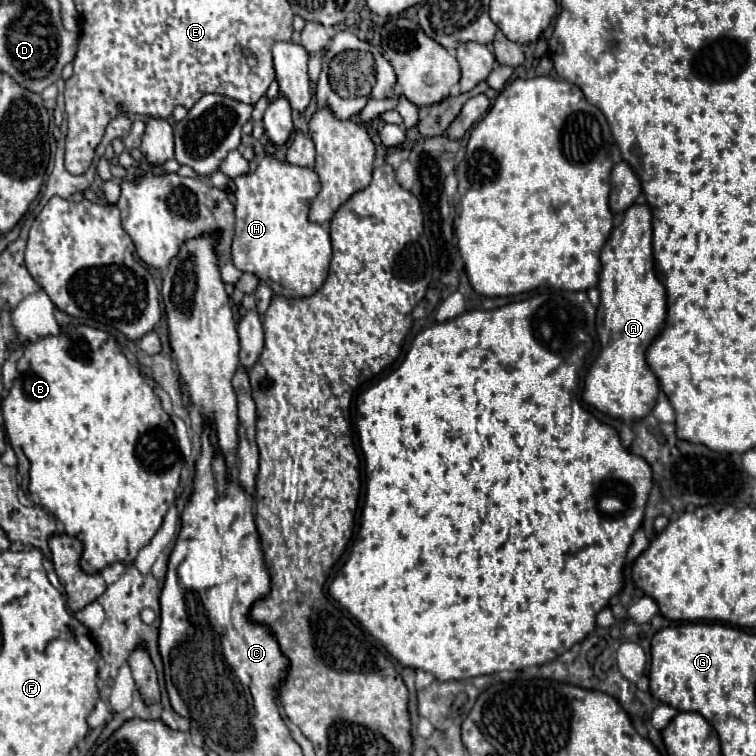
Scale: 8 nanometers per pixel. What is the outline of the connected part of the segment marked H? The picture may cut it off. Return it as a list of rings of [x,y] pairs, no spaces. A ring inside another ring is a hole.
[[[266,155],[252,175],[240,175],[236,183],[236,235],[232,243],[234,265],[258,277],[276,295],[314,295],[328,277],[332,257],[326,227],[308,221],[308,209],[318,195],[320,181],[314,169],[294,167]]]

